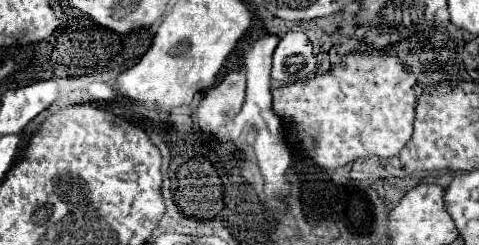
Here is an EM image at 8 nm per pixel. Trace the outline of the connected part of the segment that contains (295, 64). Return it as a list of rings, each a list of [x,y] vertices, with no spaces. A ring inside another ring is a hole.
[[[285,33],[273,53],[271,77],[279,83],[295,83],[307,79],[307,75],[311,75],[313,69],[315,57],[305,33]]]

